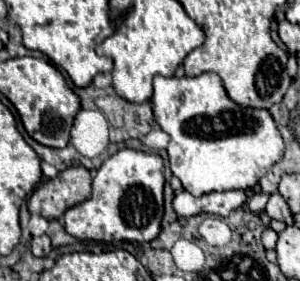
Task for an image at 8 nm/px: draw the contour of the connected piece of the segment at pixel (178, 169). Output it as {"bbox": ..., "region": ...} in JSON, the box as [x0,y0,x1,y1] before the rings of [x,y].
{"bbox":[152,73,284,197],"region":[[[216,73],[182,79],[158,75],[152,109],[156,123],[170,135],[170,169],[194,197],[226,189],[254,189],[284,155],[284,141],[270,111],[234,103]]]}

